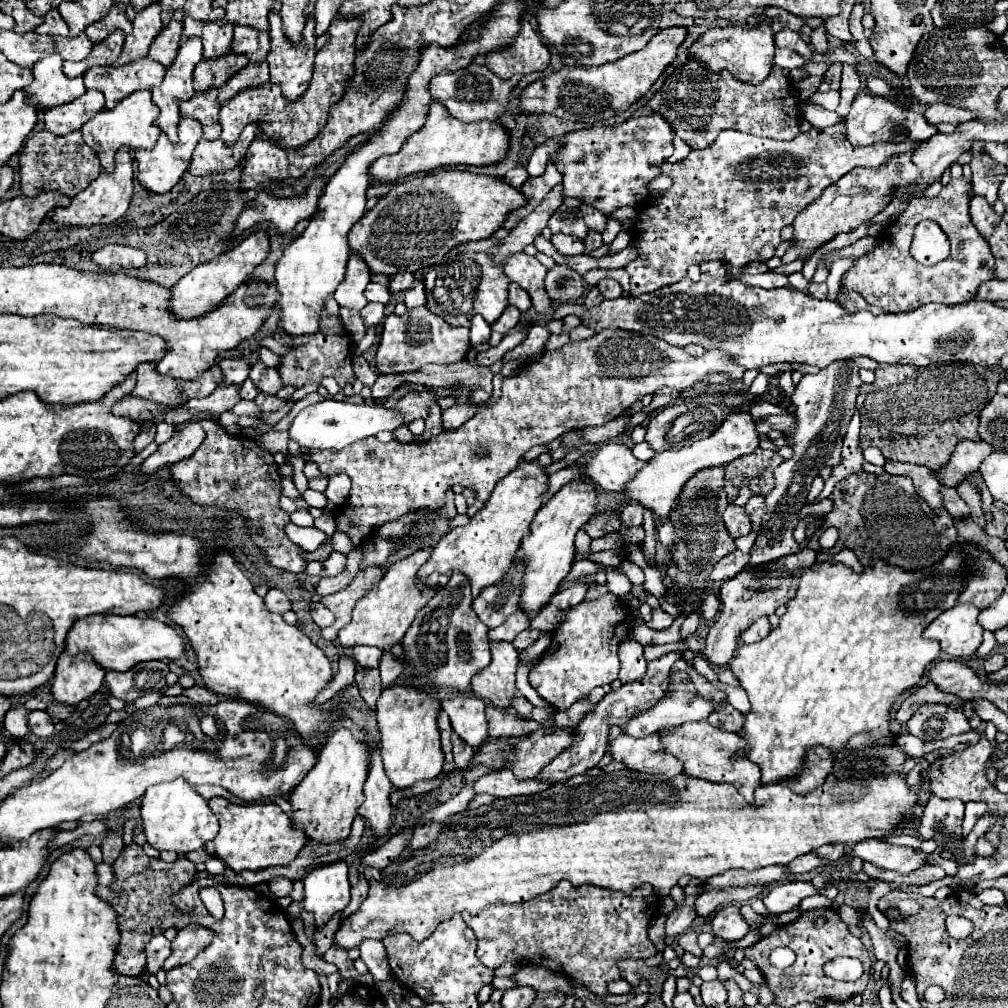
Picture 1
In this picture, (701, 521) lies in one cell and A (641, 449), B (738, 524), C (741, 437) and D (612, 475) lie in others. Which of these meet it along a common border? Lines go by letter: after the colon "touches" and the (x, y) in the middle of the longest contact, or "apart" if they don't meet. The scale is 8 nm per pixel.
A: apart
B: touches (724, 523)
C: touches (685, 483)
D: apart

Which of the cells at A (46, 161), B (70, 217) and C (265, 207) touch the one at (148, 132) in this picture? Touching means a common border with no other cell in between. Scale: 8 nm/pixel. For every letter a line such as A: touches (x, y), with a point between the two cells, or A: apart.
A: touches (91, 149)
B: touches (114, 158)
C: apart

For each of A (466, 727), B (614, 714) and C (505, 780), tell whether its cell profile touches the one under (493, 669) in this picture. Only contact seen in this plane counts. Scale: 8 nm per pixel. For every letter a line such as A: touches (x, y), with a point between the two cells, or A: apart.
A: touches (479, 697)
B: apart
C: apart

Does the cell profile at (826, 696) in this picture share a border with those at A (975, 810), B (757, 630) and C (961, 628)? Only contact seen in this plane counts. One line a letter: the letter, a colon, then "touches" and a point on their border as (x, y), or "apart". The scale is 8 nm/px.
A: apart
B: touches (756, 641)
C: touches (931, 622)

